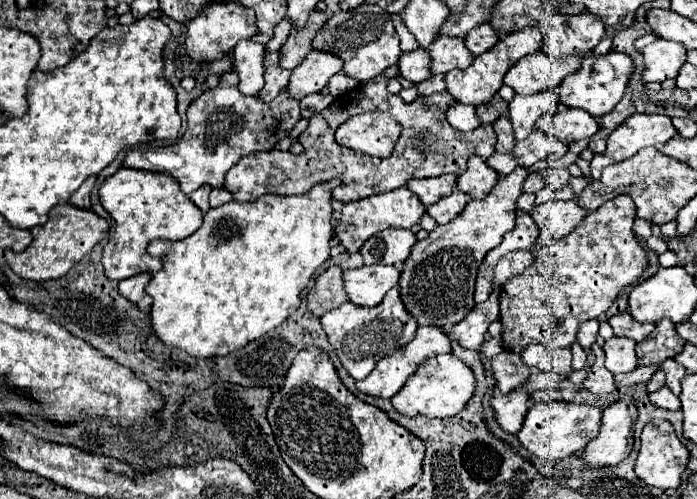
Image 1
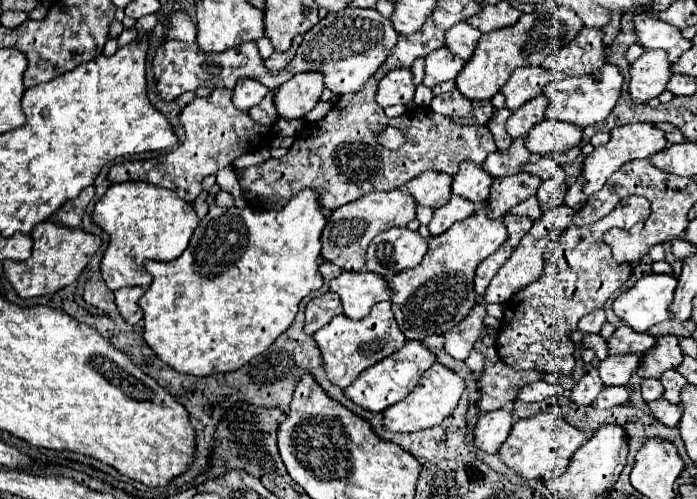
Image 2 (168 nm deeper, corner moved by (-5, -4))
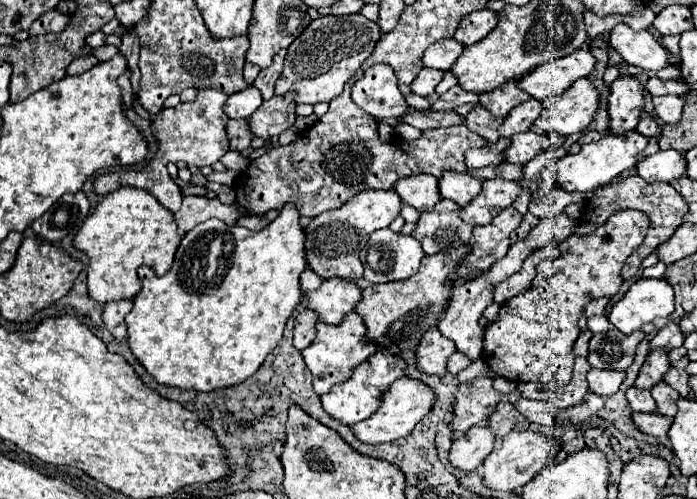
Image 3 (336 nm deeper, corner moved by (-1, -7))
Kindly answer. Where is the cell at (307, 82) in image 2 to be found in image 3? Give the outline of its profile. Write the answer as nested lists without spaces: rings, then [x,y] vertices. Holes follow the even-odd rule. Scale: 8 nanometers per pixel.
[[[289,91],[285,95],[263,101],[263,105],[255,111],[255,115],[249,117],[249,127],[253,135],[269,139],[289,129],[297,119],[297,113],[295,113],[297,101],[295,99],[297,99],[297,93]]]

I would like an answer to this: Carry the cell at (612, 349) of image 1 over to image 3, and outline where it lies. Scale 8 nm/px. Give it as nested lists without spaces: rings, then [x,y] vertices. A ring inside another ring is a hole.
[[[591,369],[587,375],[589,389],[601,397],[609,397],[617,393],[623,379],[625,379],[625,371],[613,371],[613,369]]]

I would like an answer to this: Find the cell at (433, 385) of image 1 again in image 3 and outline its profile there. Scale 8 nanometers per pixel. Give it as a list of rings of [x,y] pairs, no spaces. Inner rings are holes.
[[[403,377],[403,379],[397,379],[393,387],[387,389],[387,395],[383,395],[383,407],[379,407],[379,411],[375,411],[369,419],[351,425],[351,429],[355,429],[355,435],[369,445],[397,441],[409,435],[413,427],[433,409],[433,405],[435,405],[435,391],[427,383]]]

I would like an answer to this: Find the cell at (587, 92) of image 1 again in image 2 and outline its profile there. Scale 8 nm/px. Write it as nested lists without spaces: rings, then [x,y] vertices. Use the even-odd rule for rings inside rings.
[[[603,64],[603,68],[599,68],[599,72],[591,72],[587,76],[563,78],[559,82],[551,82],[545,88],[545,94],[549,96],[549,106],[547,106],[545,118],[577,124],[581,128],[599,124],[611,114],[613,106],[617,104],[617,98],[621,94],[621,84],[623,84],[623,76],[621,76],[619,68],[613,64]]]

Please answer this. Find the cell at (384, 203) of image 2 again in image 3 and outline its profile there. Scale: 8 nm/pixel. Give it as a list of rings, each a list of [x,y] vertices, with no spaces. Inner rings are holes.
[[[367,189],[355,195],[351,201],[347,201],[343,207],[317,215],[305,227],[305,233],[307,233],[305,251],[307,251],[309,267],[325,279],[329,277],[341,277],[341,279],[353,279],[353,281],[361,279],[363,277],[363,265],[359,261],[361,249],[367,245],[369,235],[373,231],[389,227],[395,221],[395,217],[401,215],[401,205],[403,205],[401,197],[397,195],[395,189],[389,189],[389,191]]]

